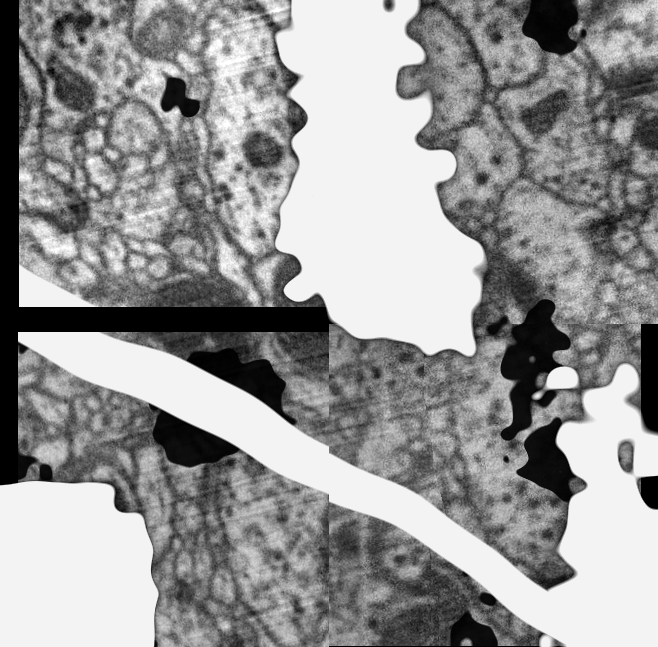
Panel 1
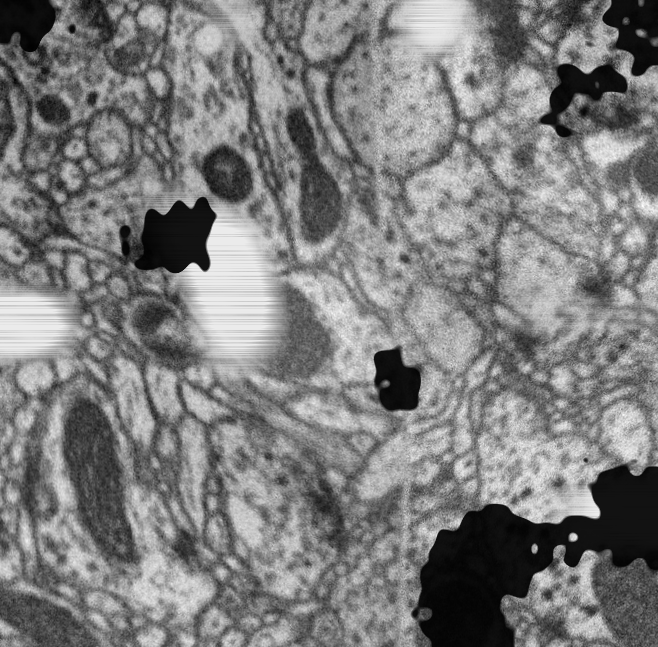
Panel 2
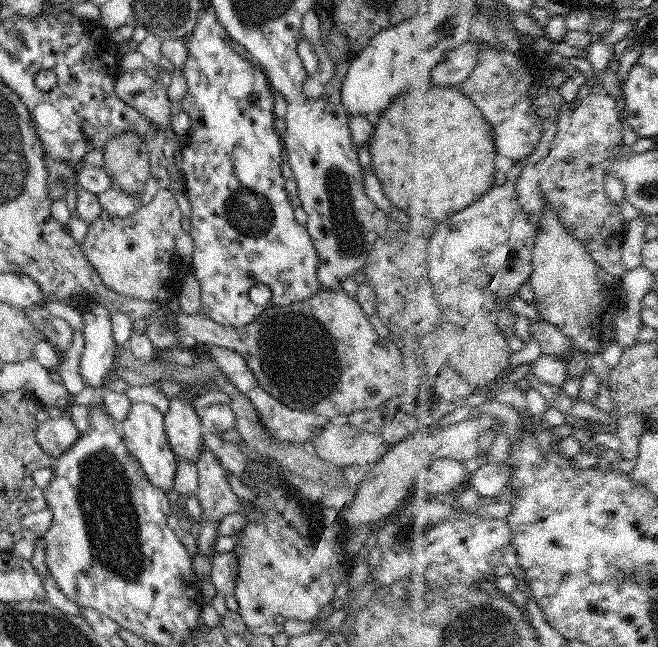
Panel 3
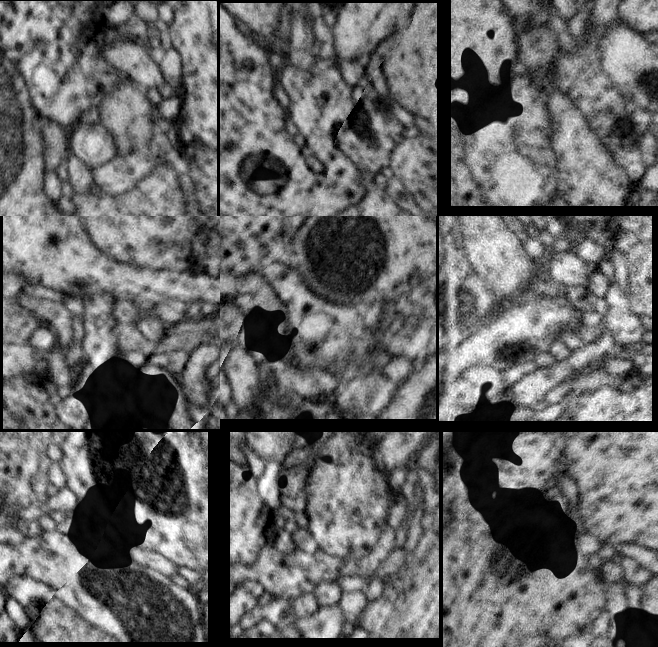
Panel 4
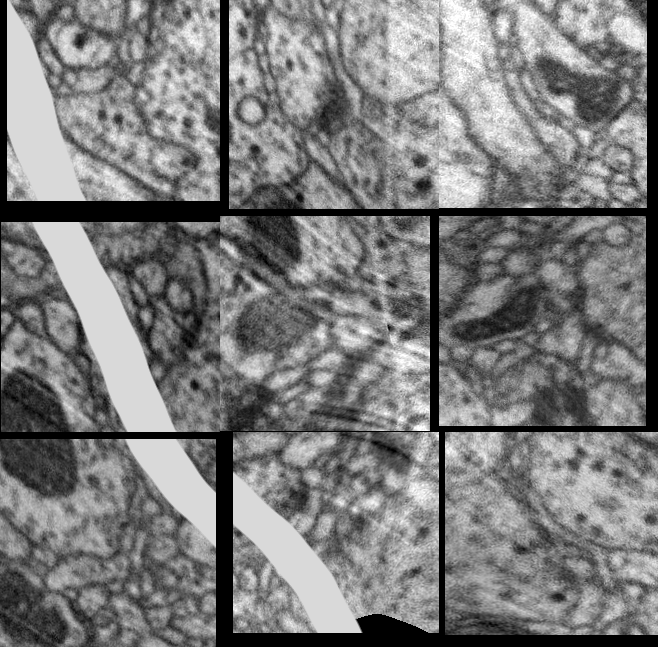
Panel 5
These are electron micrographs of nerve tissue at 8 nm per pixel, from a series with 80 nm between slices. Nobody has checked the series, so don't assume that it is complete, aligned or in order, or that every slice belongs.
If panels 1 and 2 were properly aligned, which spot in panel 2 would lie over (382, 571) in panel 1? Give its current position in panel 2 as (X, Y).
(418, 548)

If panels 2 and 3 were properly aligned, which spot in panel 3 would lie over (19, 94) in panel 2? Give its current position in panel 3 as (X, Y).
(33, 121)

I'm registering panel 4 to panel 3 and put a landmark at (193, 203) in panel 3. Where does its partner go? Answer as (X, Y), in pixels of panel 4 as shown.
(205, 172)

